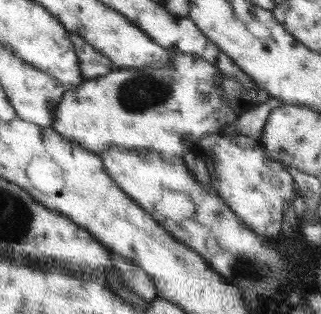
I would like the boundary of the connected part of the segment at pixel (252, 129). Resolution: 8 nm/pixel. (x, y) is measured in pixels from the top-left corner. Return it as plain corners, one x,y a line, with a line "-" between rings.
264,89
263,92
266,96
264,102
239,116
235,124
227,124
221,132
230,136
246,135
260,142
262,130
270,112
283,104
277,98
271,96
267,90

